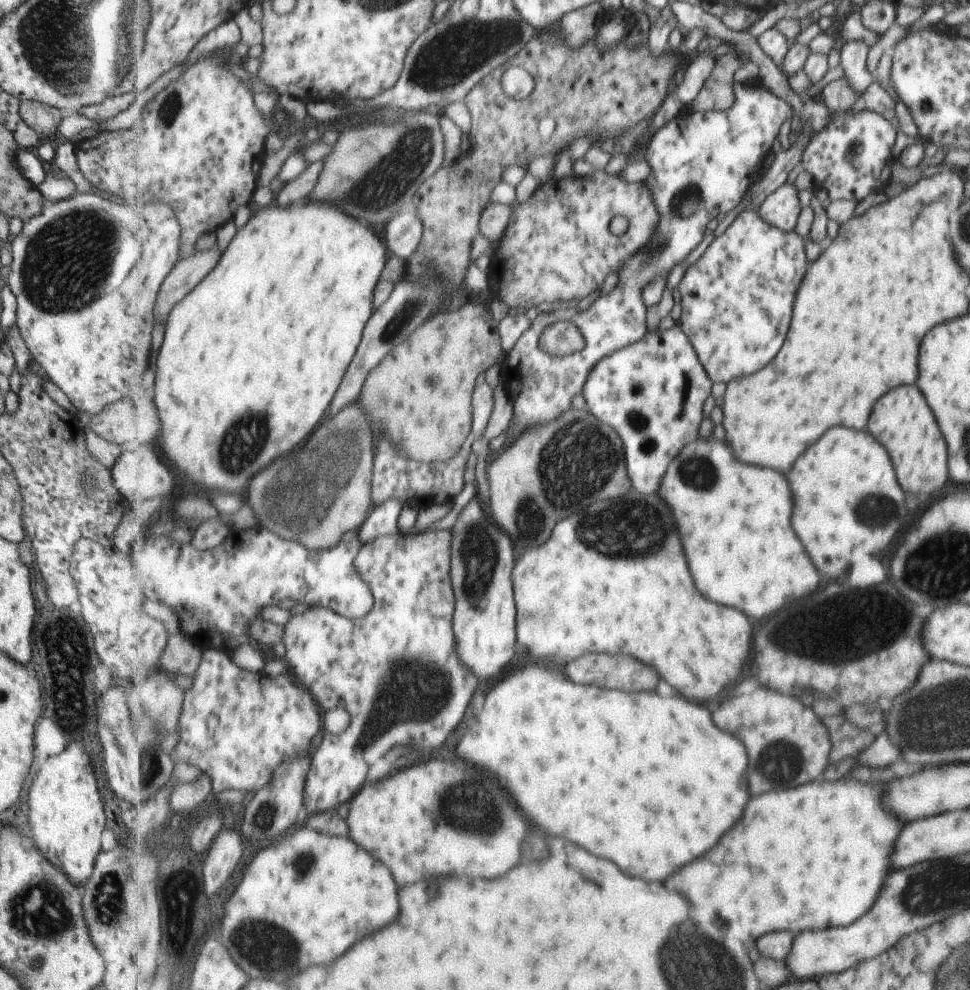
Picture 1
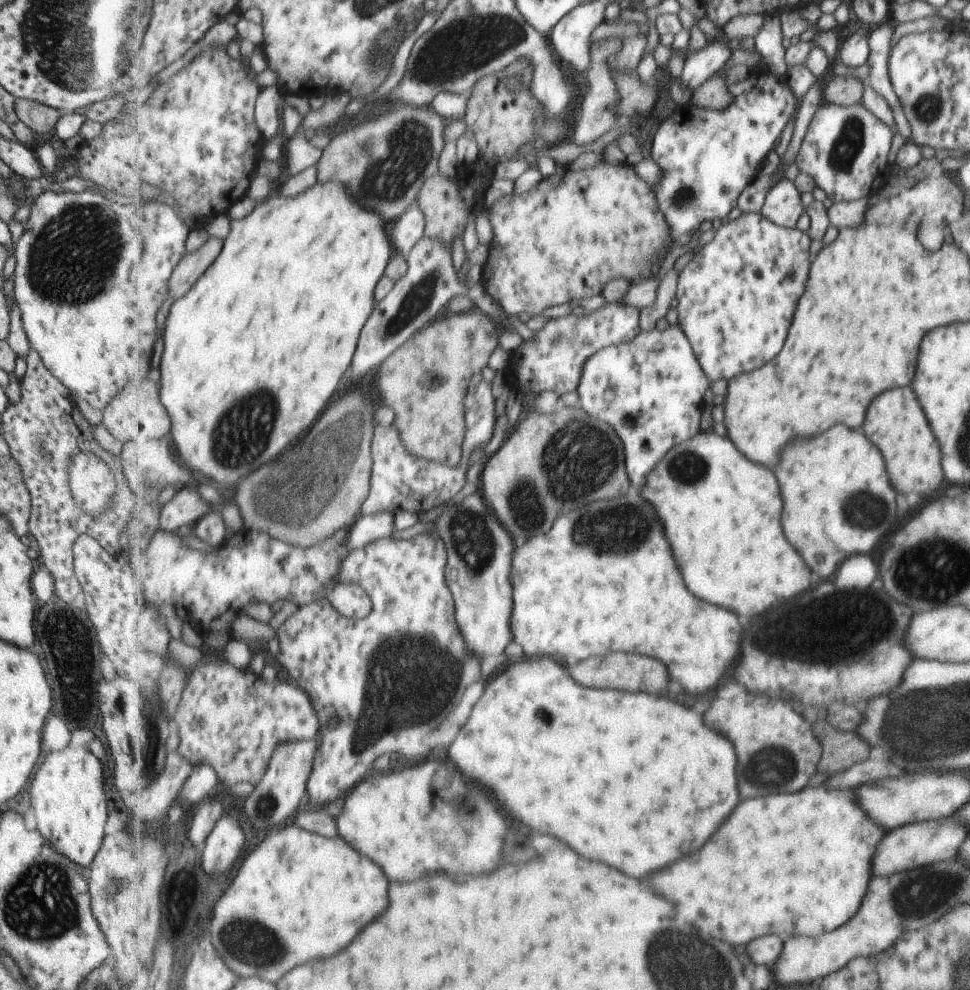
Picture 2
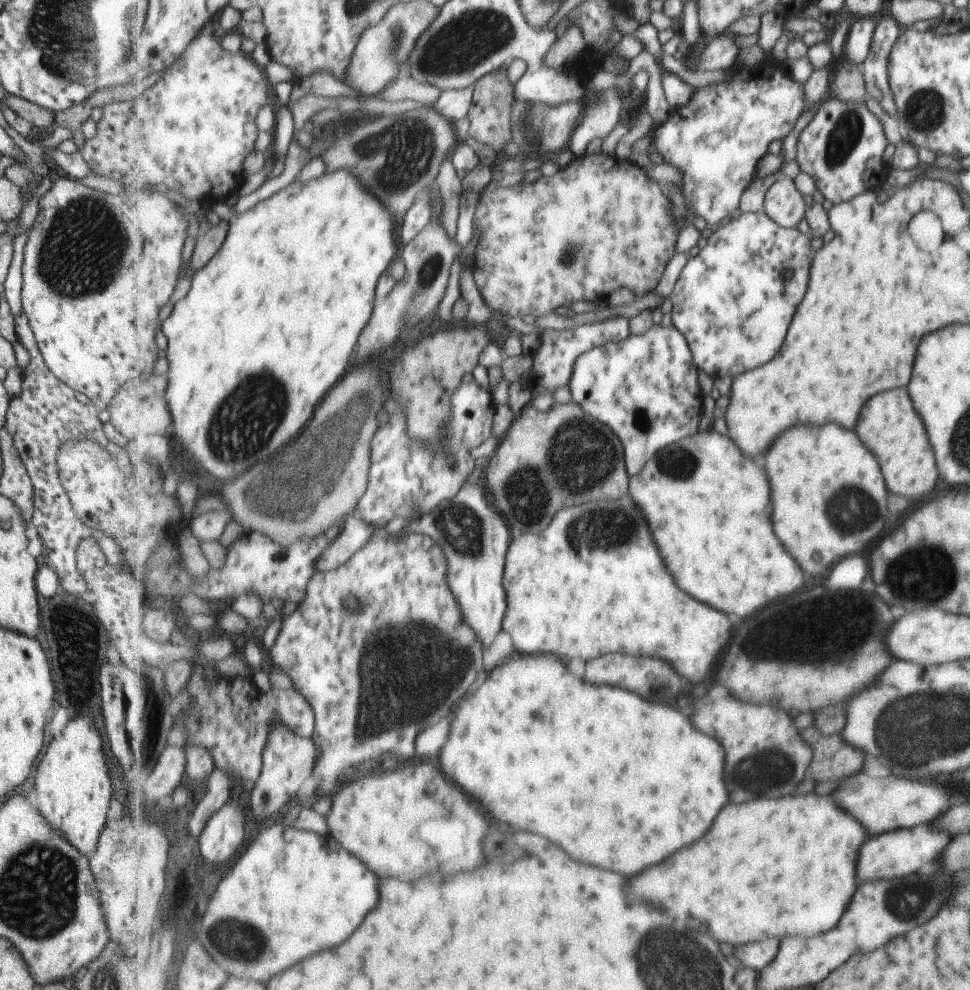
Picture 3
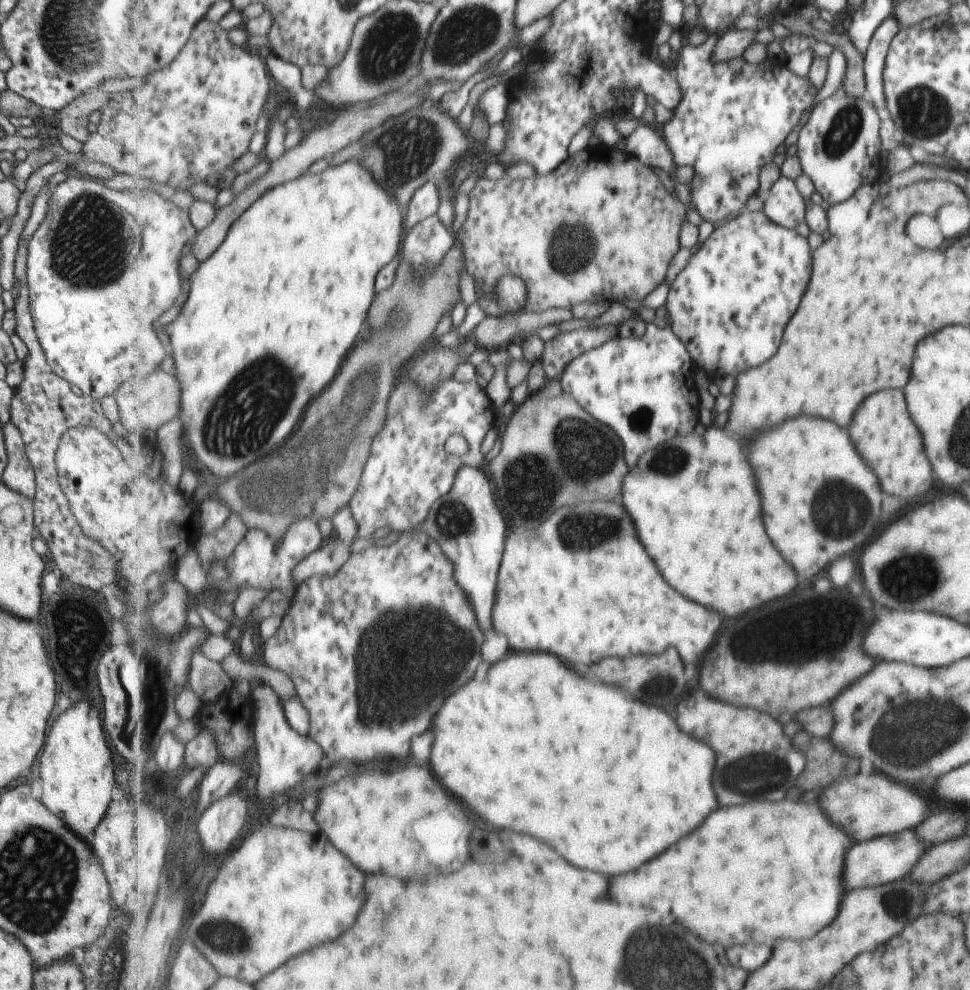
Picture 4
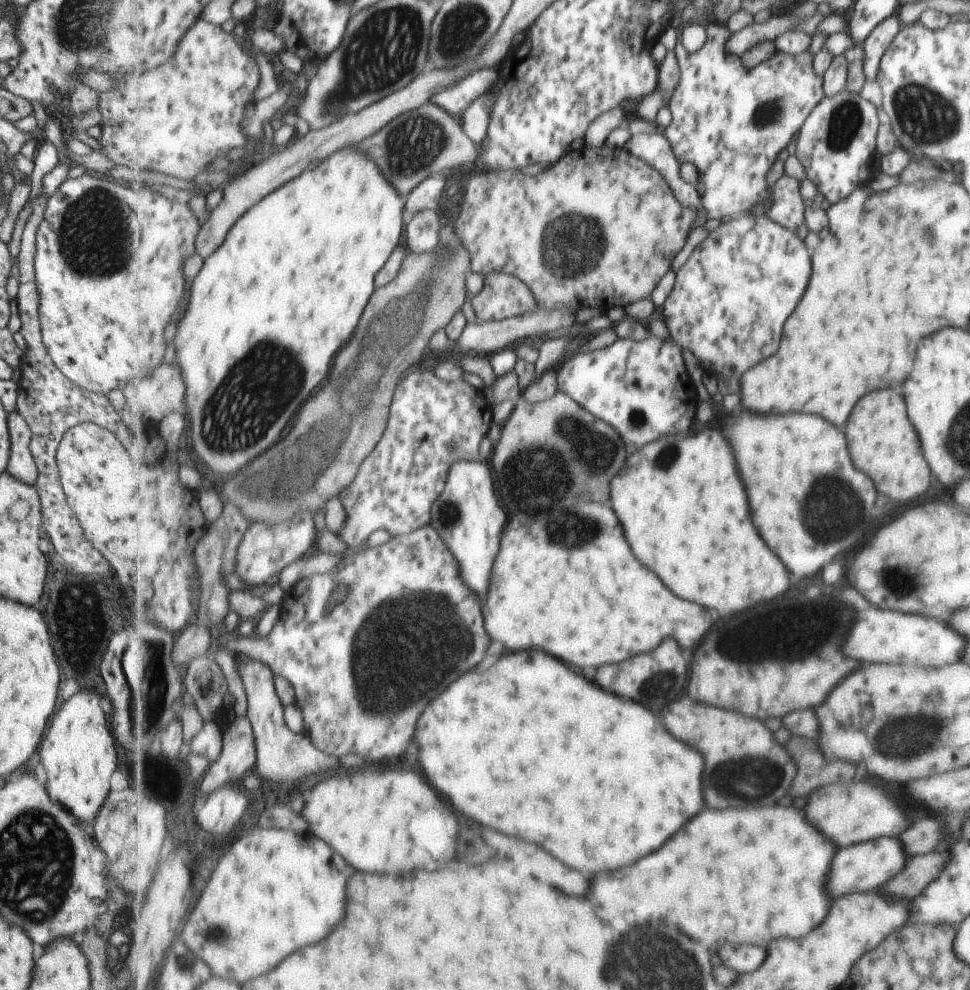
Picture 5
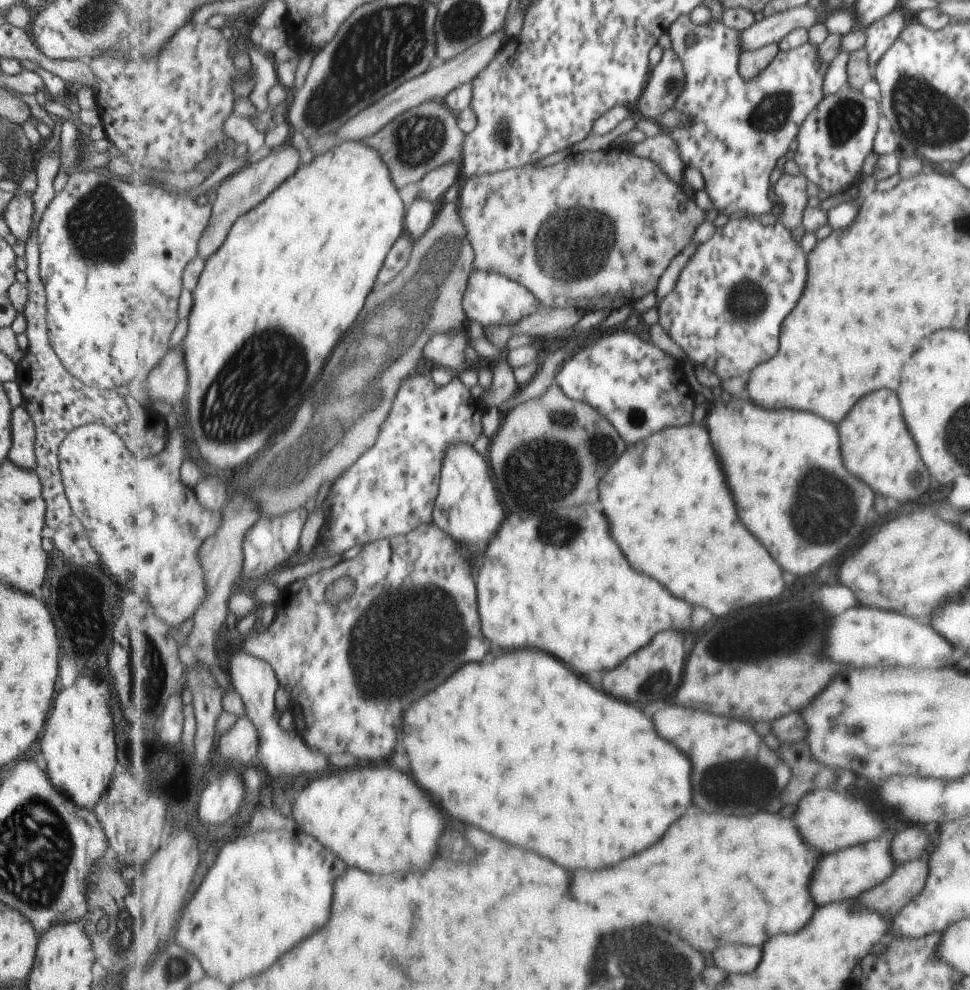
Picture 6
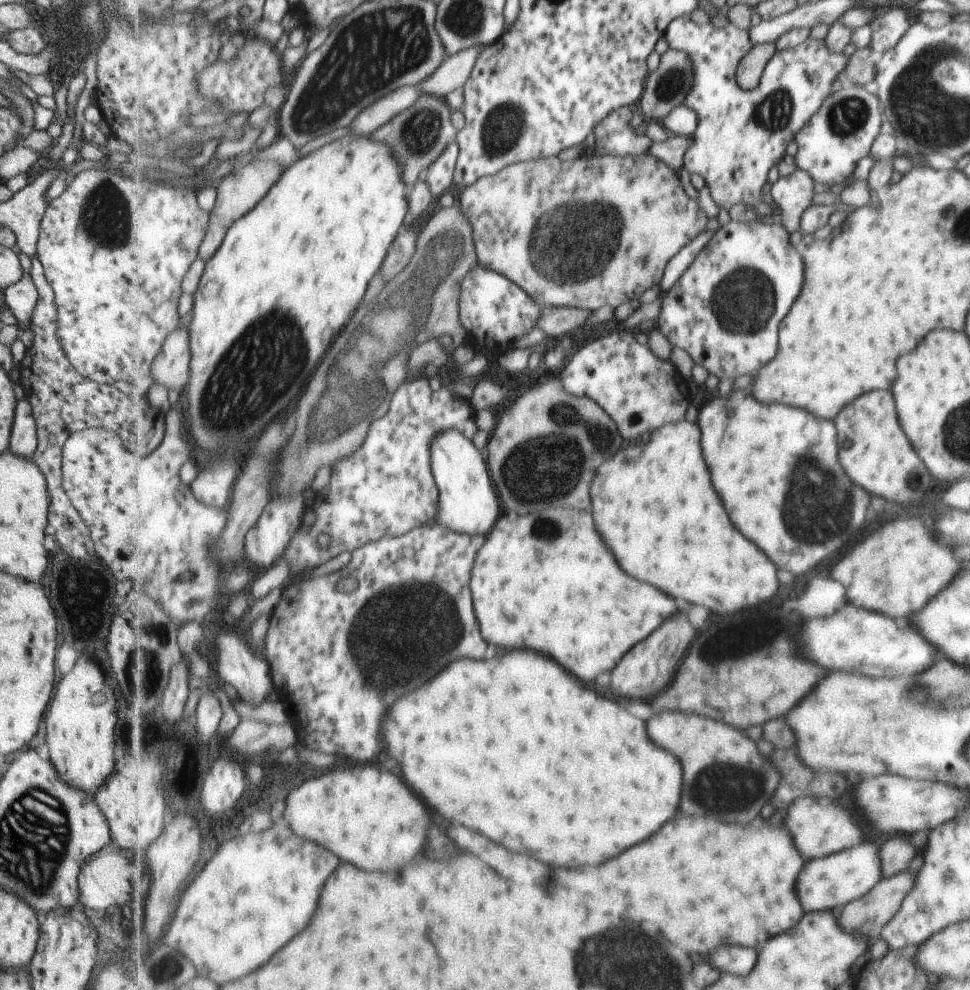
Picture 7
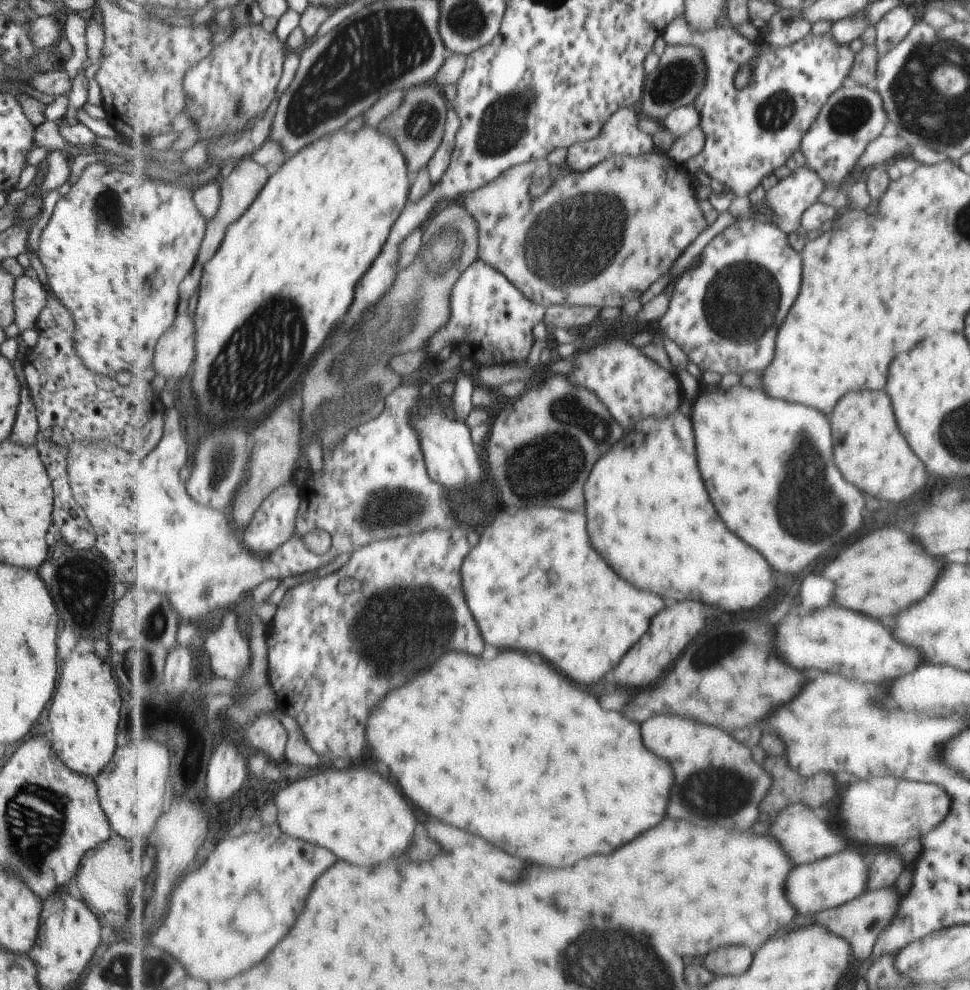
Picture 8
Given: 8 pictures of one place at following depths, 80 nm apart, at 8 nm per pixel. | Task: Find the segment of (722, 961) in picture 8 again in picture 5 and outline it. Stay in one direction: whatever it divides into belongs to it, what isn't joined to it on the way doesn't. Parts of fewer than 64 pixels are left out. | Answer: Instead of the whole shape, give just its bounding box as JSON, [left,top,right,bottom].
[721,944,768,974]

